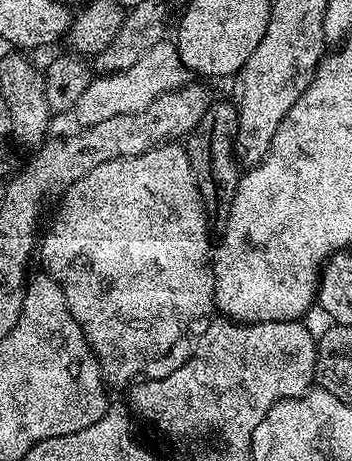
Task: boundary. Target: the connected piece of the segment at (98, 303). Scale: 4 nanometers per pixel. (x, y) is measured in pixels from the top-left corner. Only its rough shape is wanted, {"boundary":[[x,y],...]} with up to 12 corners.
{"boundary":[[186,149],[104,162],[40,240],[107,385],[215,311]]}

